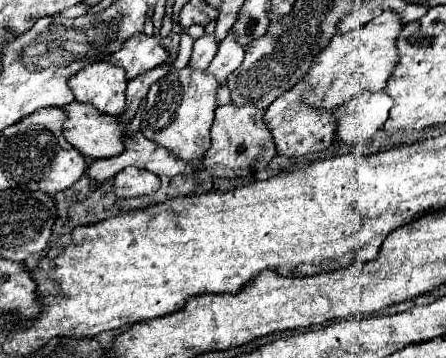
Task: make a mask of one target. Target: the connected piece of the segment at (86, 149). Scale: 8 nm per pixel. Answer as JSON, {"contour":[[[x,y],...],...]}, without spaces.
{"contour":[[[72,102],[64,106],[68,120],[64,122],[64,136],[68,136],[68,142],[78,148],[84,156],[92,156],[92,158],[112,158],[118,152],[124,152],[124,138],[136,130],[140,130],[140,110],[136,112],[136,116],[126,122],[122,116],[108,116],[108,114],[100,114],[96,112],[90,104],[80,104],[80,102]]]}

